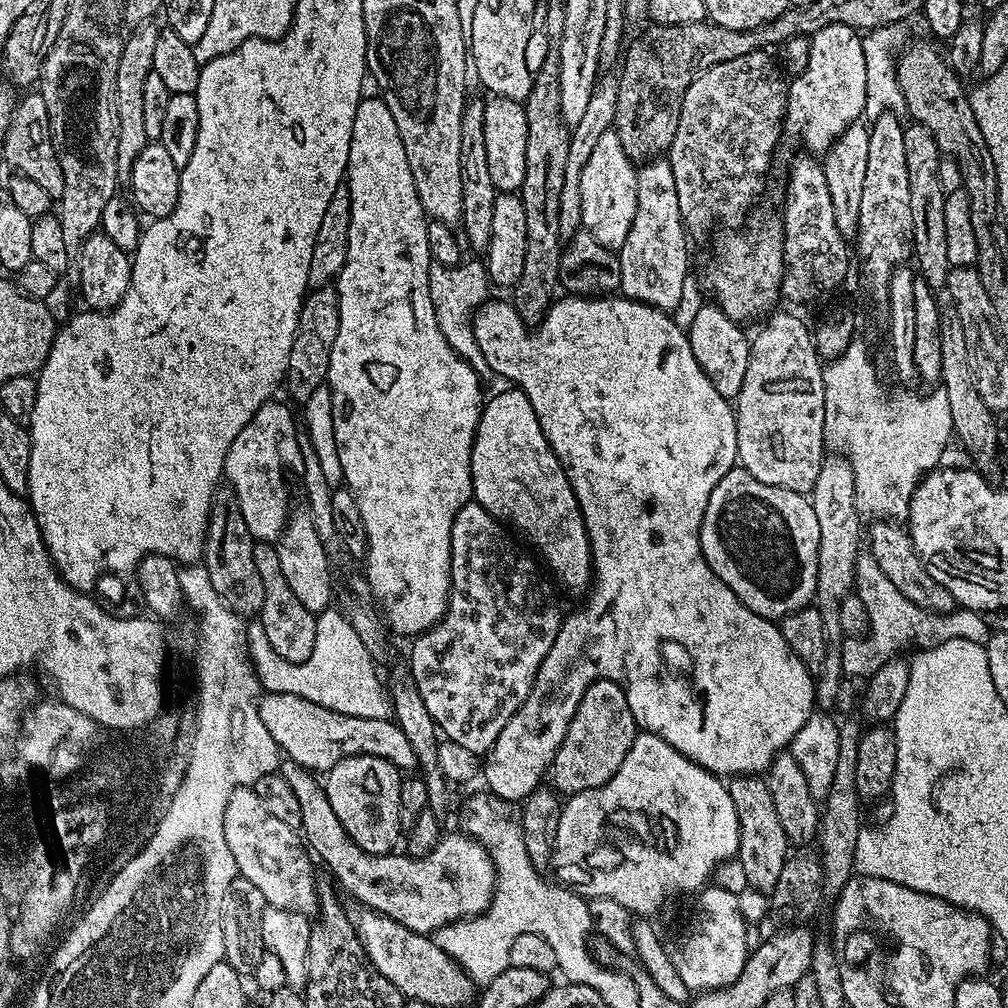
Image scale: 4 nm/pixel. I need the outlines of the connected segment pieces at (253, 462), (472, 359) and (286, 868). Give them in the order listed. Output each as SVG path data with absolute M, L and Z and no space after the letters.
M276 398L267 400L254 418L246 422L242 434L234 438L224 463L223 479L238 498L242 518L246 518L246 526L256 542L279 541L290 515L288 484L280 470L284 464L295 465L300 458L300 447L296 441L297 417L295 420L291 410L278 401Z
M465 259L459 264L442 266L433 262L428 268L428 285L430 286L430 302L434 302L434 318L438 318L438 330L450 342L452 349L468 363L475 372L488 372L488 363L482 356L475 338L472 315L489 299L490 281L488 269L483 263Z
M236 787L230 794L225 808L224 828L226 846L230 846L230 854L234 854L237 873L262 890L265 905L301 912L307 917L317 911L318 878L312 874L313 861L309 849L302 843L297 829L286 826L286 822L266 811L262 798L258 798L251 787Z

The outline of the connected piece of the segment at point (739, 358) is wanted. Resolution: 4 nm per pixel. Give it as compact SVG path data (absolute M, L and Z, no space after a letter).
M706 302L702 310L694 318L692 325L687 328L690 350L694 350L694 358L698 358L698 366L714 382L718 394L722 394L729 402L735 401L742 390L742 382L746 378L746 366L750 362L749 333L744 333L737 321L731 320L715 302Z

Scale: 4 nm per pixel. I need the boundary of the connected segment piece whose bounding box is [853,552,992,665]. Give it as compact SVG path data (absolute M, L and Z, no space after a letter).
M862 552L856 560L853 587L854 594L860 597L863 609L866 610L868 620L866 634L872 638L870 640L864 636L864 640L867 644L876 644L876 652L880 652L882 665L888 660L895 659L901 653L899 651L910 641L916 642L918 644L916 646L923 650L954 640L985 645L991 636L992 626L989 626L981 613L972 609L957 607L954 611L940 613L924 611L916 606L895 588L869 552Z

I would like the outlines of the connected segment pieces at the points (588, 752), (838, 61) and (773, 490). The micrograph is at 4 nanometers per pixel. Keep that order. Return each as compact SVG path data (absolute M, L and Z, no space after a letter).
M596 680L575 703L572 721L569 724L567 721L563 729L560 748L550 769L551 783L565 797L610 782L610 778L618 774L618 766L622 766L622 758L626 758L638 731L628 695L615 680Z
M826 26L810 39L808 69L788 84L786 128L789 133L800 136L809 153L823 154L848 127L864 116L866 54L861 33L850 26Z
M731 468L722 482L714 486L706 502L700 545L710 570L714 570L714 574L718 574L718 578L722 578L722 582L726 582L726 586L730 586L730 590L734 590L737 598L754 610L754 614L776 622L781 616L813 603L818 578L818 517L807 495L778 486L766 486L766 482L758 482L746 469Z

